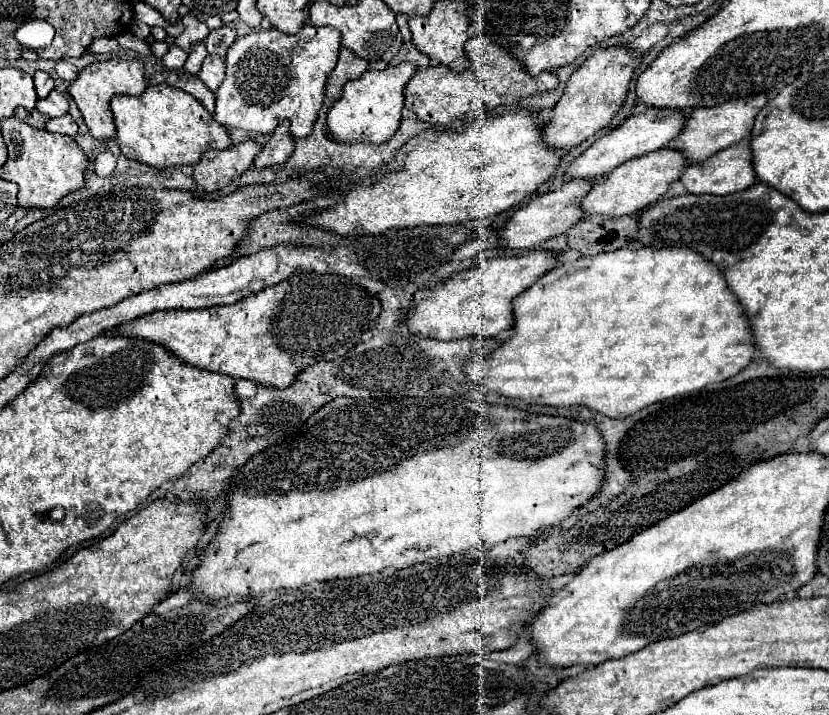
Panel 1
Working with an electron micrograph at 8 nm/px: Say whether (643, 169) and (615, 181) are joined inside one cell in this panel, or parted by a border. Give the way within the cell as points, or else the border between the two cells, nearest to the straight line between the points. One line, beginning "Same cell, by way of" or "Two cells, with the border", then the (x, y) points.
Same cell, by way of (630, 177)

